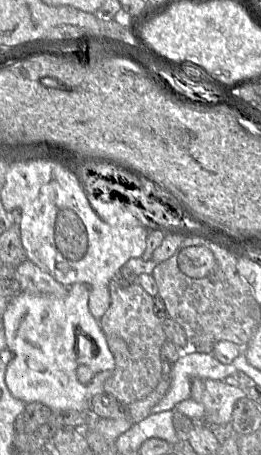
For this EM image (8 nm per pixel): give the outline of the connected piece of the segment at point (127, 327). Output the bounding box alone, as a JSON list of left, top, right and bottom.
[99,280,167,405]

